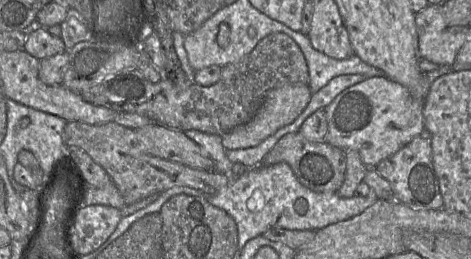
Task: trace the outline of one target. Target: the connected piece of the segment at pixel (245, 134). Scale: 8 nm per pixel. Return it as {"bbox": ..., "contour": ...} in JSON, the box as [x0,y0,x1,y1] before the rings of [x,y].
{"bbox":[222,83,312,150],"contour":[[[301,83],[284,84],[271,89],[251,120],[222,136],[222,145],[226,150],[245,149],[259,145],[280,128],[294,122],[308,105],[312,94],[308,85]]]}

